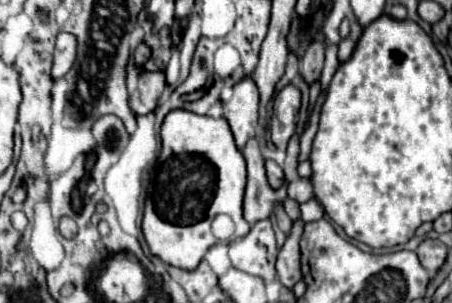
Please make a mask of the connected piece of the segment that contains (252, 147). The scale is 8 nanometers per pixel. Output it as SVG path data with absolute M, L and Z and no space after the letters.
M257 139L247 141L243 149L243 157L247 163L247 187L243 197L243 217L247 223L257 223L267 219L273 213L275 201L283 201L287 197L287 183L274 190L265 177L265 157L261 153L261 143Z

